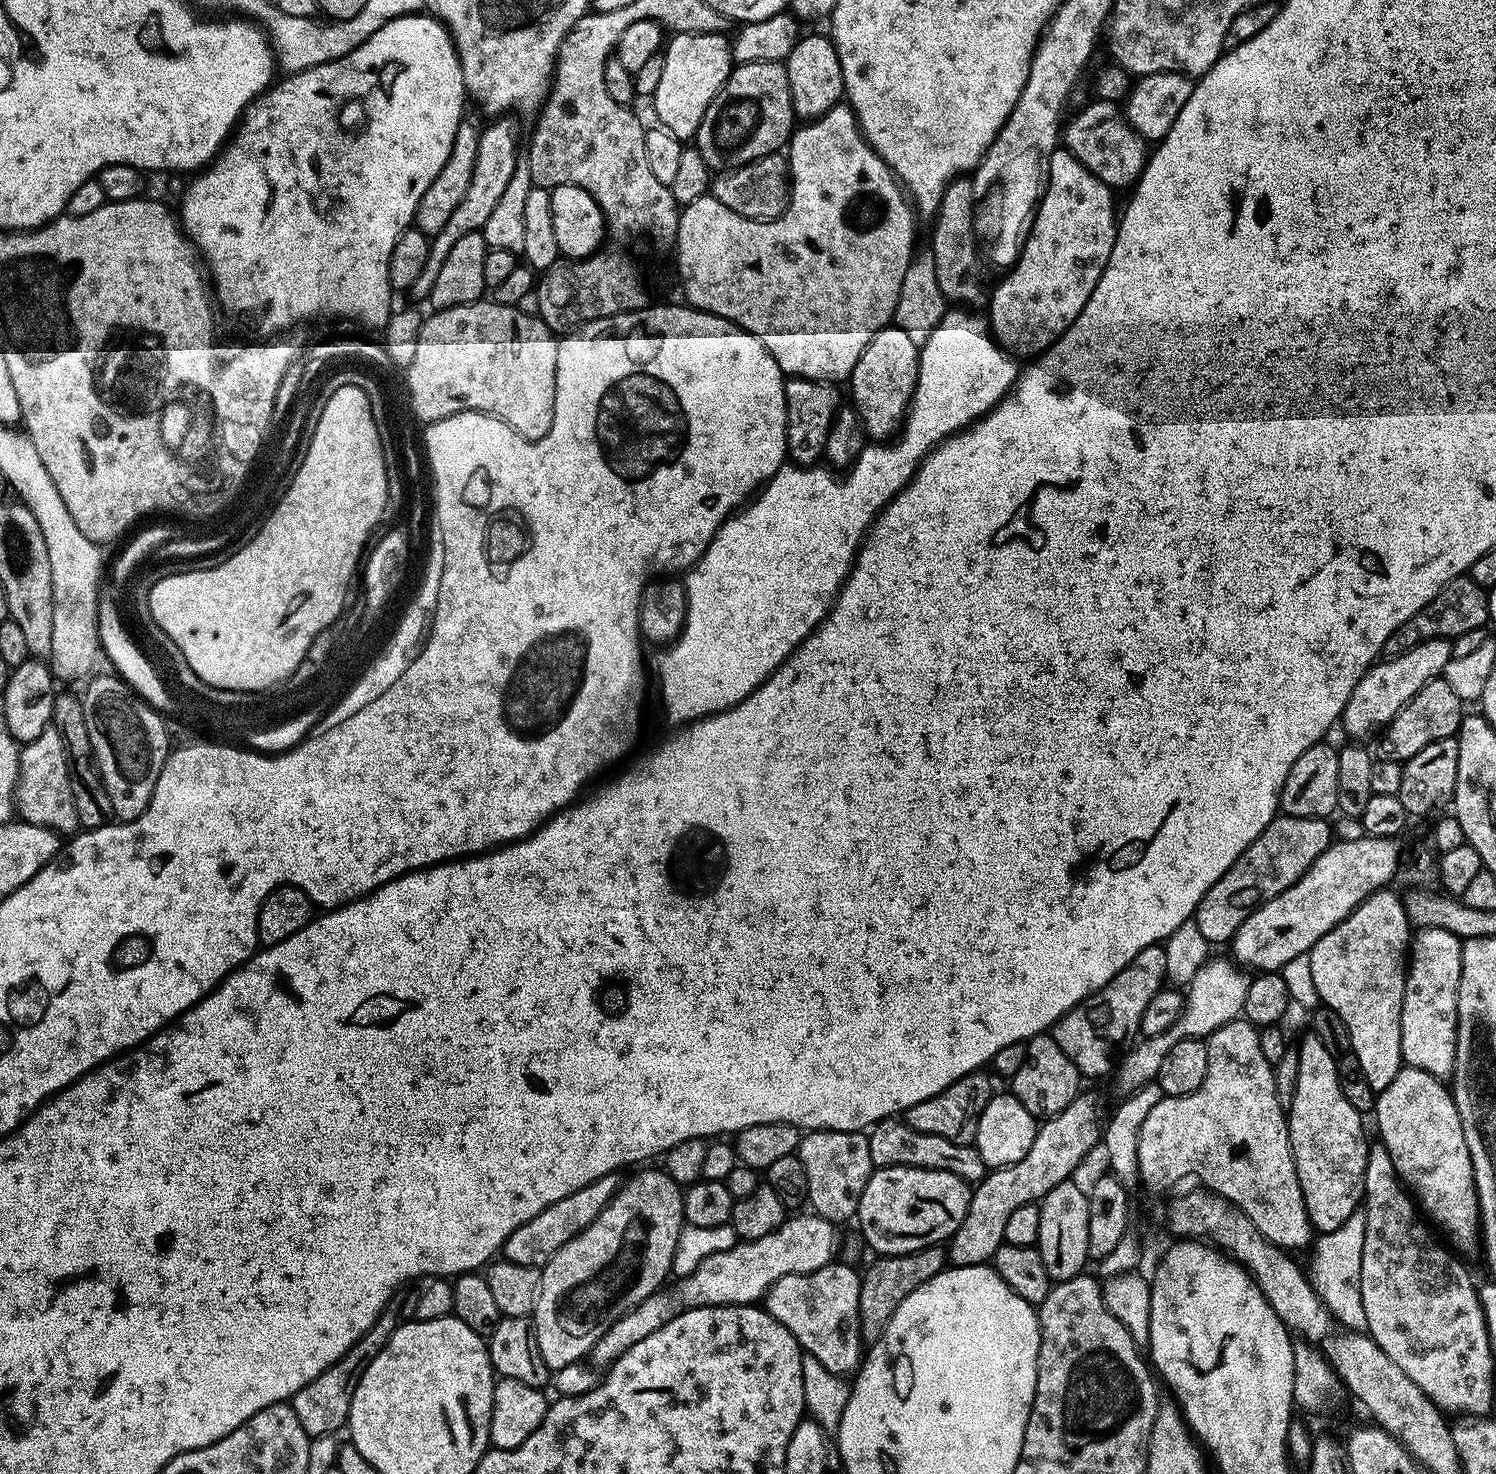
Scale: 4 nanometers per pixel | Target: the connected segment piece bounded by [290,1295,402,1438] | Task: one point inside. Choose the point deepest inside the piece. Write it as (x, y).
(323, 1406)

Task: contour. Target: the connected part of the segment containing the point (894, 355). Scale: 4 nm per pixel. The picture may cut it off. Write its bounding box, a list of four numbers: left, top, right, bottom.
[850,326,920,442]

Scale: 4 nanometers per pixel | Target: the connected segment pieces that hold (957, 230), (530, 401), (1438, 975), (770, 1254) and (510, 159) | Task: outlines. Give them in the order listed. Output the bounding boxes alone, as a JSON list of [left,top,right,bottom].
[[928,178,986,306],[406,298,560,440],[1401,928,1460,1078],[676,1214,838,1309],[410,118,520,300]]

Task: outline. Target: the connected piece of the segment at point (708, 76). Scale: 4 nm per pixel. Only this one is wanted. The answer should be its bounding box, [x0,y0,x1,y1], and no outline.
[650,32,732,142]

